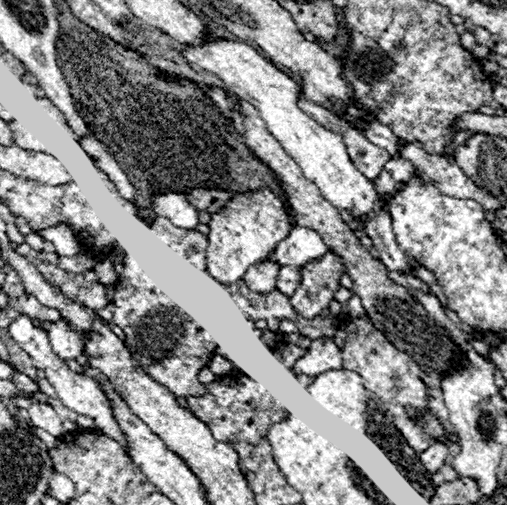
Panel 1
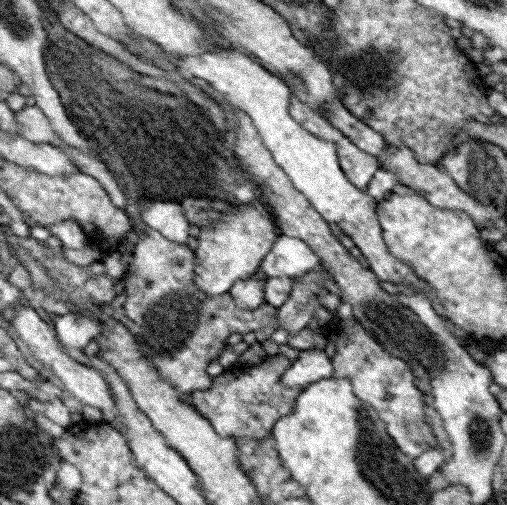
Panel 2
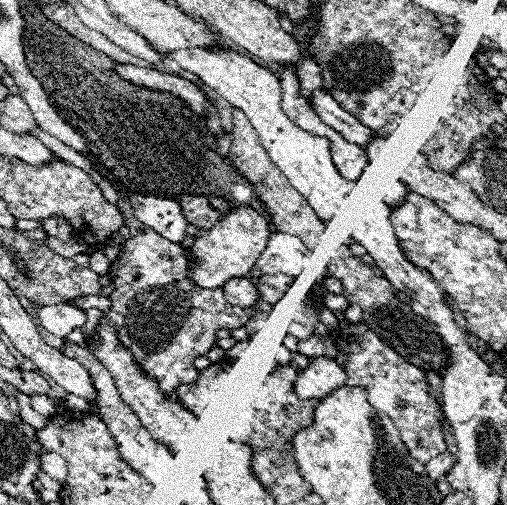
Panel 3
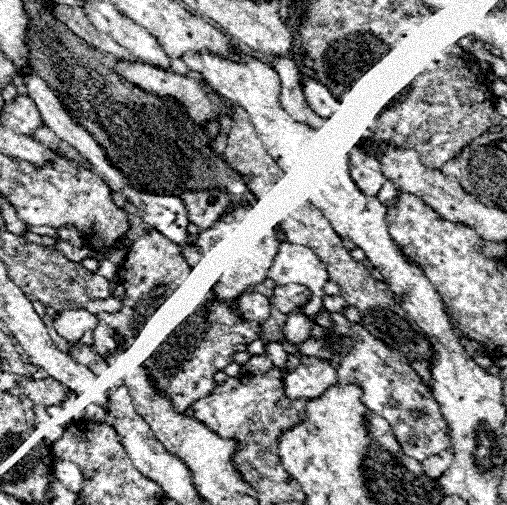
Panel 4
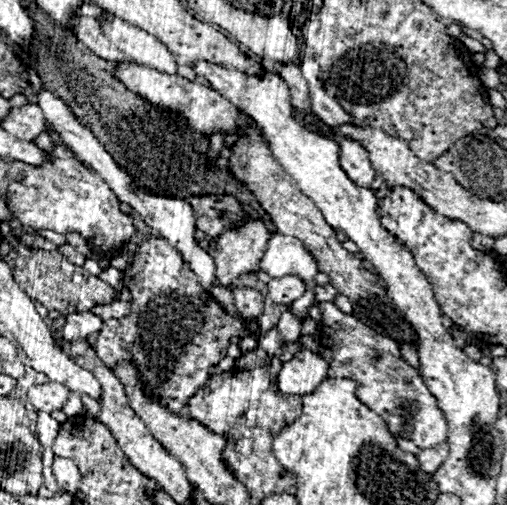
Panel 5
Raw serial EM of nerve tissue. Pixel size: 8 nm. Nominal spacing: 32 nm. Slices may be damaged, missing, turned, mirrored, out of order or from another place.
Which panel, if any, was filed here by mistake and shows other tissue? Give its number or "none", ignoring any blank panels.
none

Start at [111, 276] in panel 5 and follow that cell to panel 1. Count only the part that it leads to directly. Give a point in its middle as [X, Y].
[104, 268]

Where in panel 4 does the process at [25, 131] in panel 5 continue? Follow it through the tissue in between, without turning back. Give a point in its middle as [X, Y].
[23, 116]

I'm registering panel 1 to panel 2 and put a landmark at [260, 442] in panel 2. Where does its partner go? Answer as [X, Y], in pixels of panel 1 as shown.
[255, 447]

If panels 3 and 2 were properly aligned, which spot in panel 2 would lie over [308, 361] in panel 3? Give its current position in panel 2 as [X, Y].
[296, 354]

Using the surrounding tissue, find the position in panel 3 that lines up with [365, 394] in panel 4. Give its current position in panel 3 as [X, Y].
[373, 396]

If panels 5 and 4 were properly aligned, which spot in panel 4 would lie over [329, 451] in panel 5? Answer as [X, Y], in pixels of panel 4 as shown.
[336, 458]

